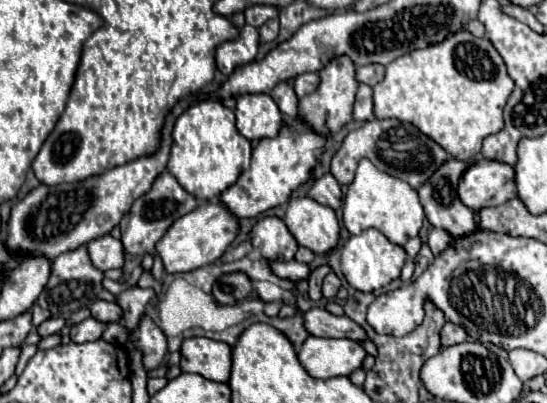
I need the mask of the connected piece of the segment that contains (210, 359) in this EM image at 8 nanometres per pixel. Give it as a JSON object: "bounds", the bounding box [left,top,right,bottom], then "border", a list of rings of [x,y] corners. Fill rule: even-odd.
{"bounds":[181,337,231,383],"border":[[[207,337],[185,339],[181,345],[181,371],[227,383],[231,371],[231,347]]]}

